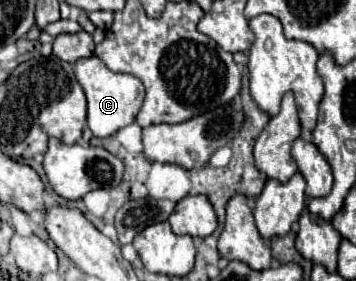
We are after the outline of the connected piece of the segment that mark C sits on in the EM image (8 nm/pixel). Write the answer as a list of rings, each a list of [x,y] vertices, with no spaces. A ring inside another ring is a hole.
[[[96,55],[78,59],[74,63],[74,73],[88,99],[88,127],[94,137],[110,137],[122,127],[136,121],[136,115],[144,101],[144,85],[138,77],[110,71]]]

